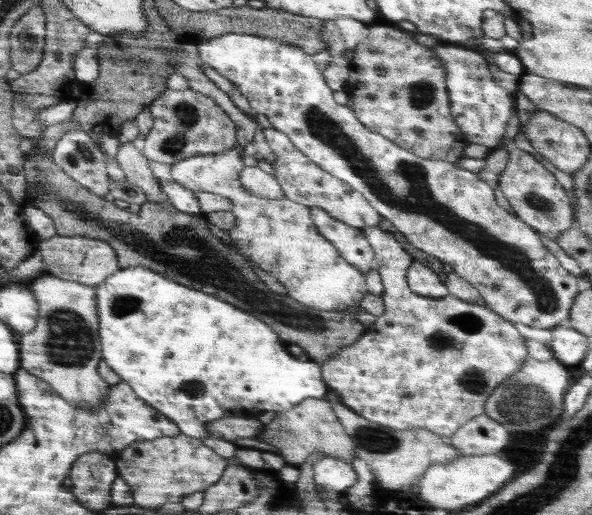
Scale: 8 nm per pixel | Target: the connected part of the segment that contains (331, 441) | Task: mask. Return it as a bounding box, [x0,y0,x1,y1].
[264,397,356,466]

